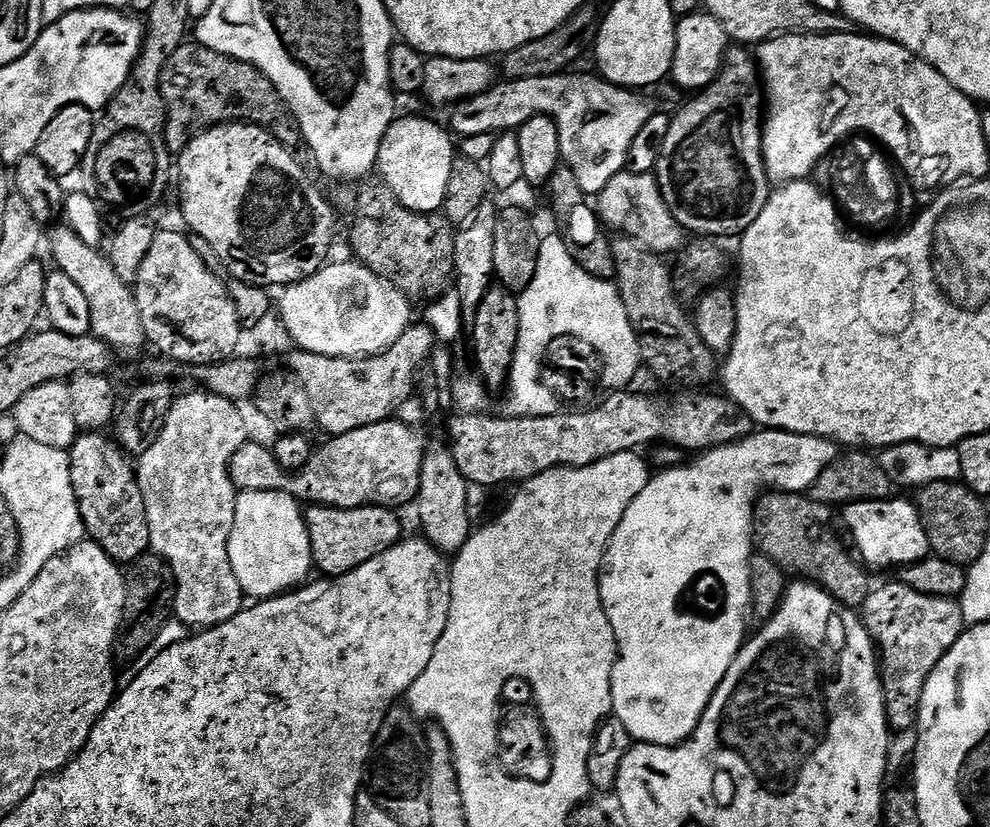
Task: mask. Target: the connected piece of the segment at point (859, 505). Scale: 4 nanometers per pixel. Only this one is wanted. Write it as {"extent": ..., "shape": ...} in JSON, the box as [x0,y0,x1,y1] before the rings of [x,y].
{"extent":[843,499,930,570],"shape":[[[911,499],[854,500],[843,505],[844,524],[856,539],[855,551],[869,569],[893,568],[899,570],[909,564],[917,564],[930,556],[926,530]]]}

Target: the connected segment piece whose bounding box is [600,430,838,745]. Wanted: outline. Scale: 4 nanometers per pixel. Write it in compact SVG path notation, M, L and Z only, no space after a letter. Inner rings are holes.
M756 430L732 444L720 444L699 453L697 460L681 462L675 468L657 471L649 479L646 490L630 502L626 514L622 514L622 522L618 522L618 530L610 538L607 550L604 551L604 563L600 565L600 597L606 610L606 618L610 618L610 626L614 626L616 639L616 665L612 671L612 712L615 719L626 726L633 741L642 744L680 744L691 736L698 726L710 698L718 690L722 678L730 670L736 655L746 643L744 627L750 617L752 602L752 583L750 582L750 566L748 561L754 555L754 513L756 501L765 490L778 492L807 493L812 483L826 470L830 461L836 459L838 448L835 443L821 436L799 436L793 432L775 430Z

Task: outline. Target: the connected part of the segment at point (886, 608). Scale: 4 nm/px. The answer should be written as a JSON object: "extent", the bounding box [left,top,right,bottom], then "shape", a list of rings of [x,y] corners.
{"extent":[862,582,966,733],"shape":[[[893,582],[893,584],[884,584],[881,586],[873,587],[872,593],[866,598],[862,609],[862,615],[864,615],[864,624],[862,620],[862,628],[865,633],[868,632],[872,635],[871,643],[878,649],[878,663],[880,666],[880,687],[884,690],[884,698],[882,701],[882,711],[884,718],[888,722],[889,729],[893,733],[904,732],[907,730],[915,729],[916,715],[920,713],[920,703],[922,702],[922,690],[926,690],[926,682],[930,678],[930,674],[934,670],[934,666],[938,666],[938,662],[942,662],[942,658],[950,650],[950,646],[954,646],[954,642],[958,642],[960,635],[966,630],[964,623],[964,615],[960,609],[959,603],[951,596],[931,596],[930,594],[918,594],[918,590],[910,590],[910,586],[899,582]]]}

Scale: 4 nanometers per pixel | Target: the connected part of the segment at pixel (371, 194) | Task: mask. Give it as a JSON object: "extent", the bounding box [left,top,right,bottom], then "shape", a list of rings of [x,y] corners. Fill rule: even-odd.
{"extent":[352,182,457,302],"shape":[[[383,182],[368,183],[357,187],[361,188],[352,200],[352,248],[356,251],[355,259],[374,274],[386,278],[413,301],[419,302],[423,296],[439,298],[445,295],[456,275],[454,248],[457,233],[454,225],[444,214],[415,212],[402,206],[402,202],[398,202],[396,195]]]}

